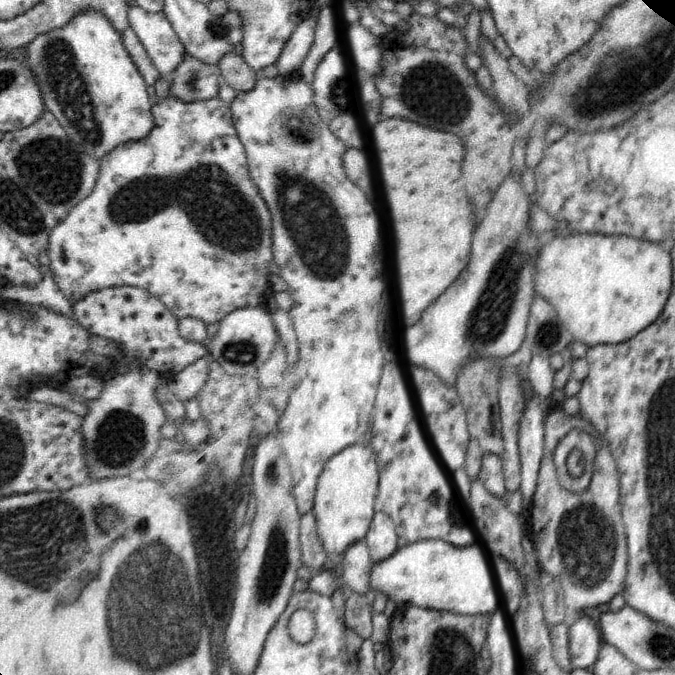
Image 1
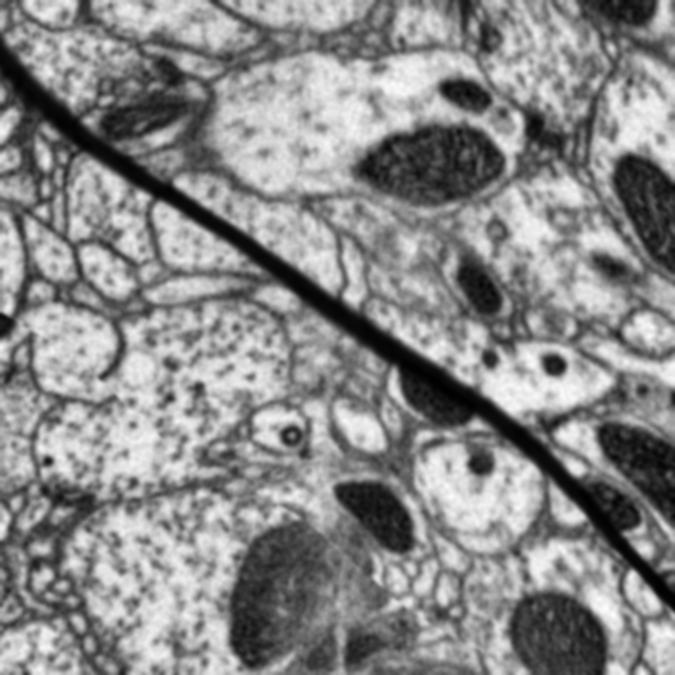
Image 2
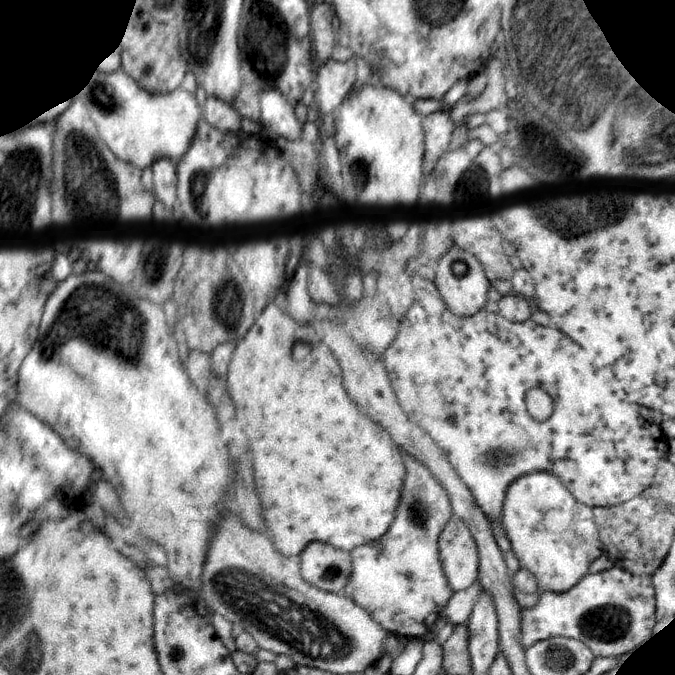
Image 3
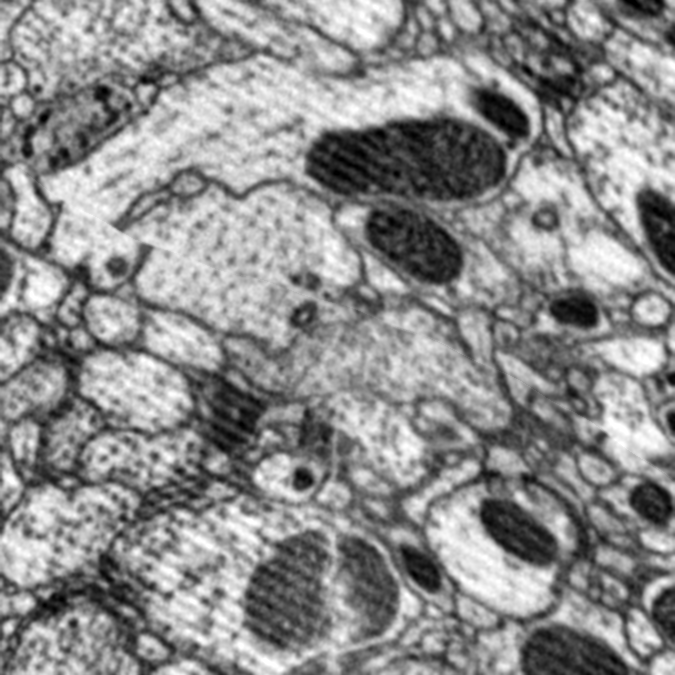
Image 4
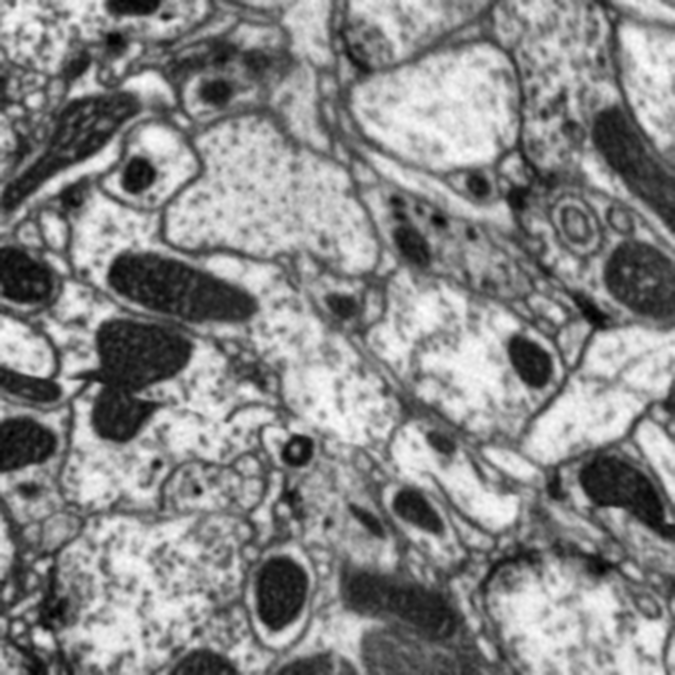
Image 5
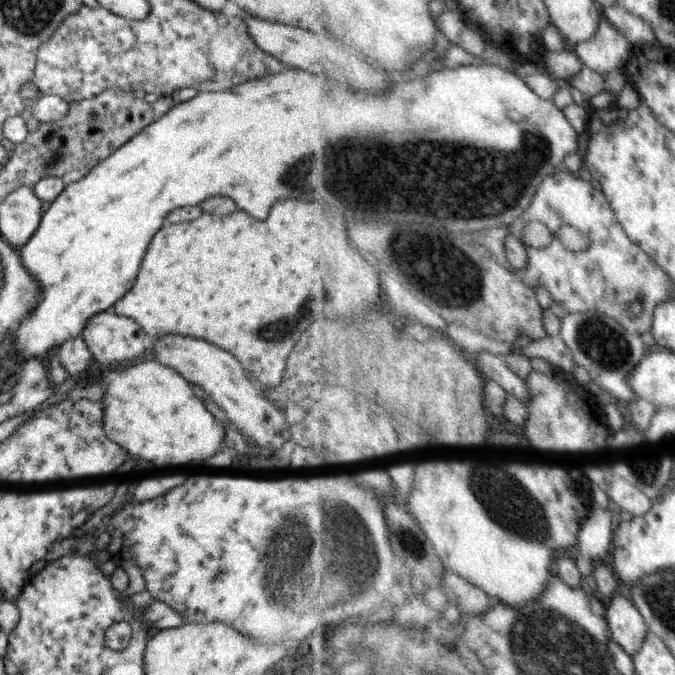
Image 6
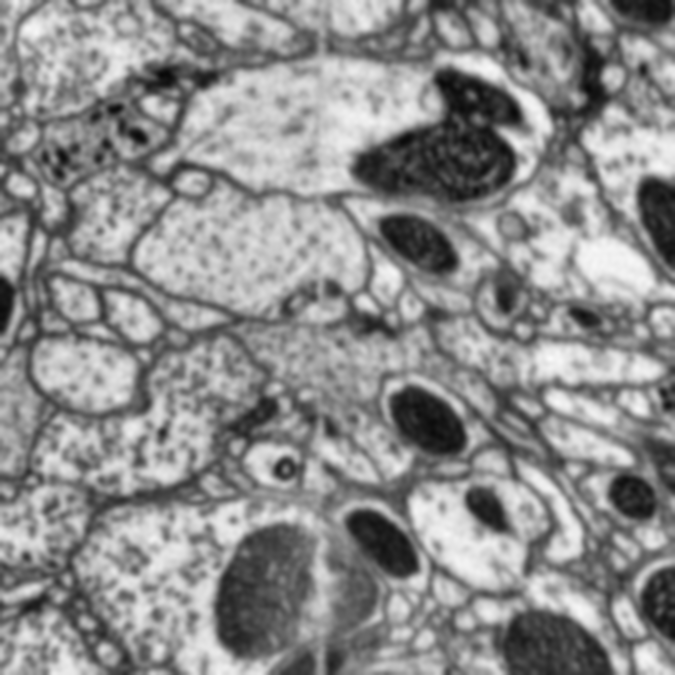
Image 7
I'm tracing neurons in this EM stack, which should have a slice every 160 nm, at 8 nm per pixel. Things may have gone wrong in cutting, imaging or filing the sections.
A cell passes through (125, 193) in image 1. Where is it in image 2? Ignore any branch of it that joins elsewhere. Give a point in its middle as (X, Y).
(189, 374)

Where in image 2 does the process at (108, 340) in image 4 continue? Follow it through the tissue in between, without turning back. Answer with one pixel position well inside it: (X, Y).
(53, 260)

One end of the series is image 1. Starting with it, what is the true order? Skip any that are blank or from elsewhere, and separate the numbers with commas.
1, 5, 3, 2, 7, 4, 6

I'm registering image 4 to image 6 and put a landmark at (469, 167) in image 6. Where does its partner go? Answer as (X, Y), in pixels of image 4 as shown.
(453, 148)

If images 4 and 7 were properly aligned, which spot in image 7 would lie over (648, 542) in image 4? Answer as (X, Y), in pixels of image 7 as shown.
(632, 534)

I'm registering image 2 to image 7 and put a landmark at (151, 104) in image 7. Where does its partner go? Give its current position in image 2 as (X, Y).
(124, 117)

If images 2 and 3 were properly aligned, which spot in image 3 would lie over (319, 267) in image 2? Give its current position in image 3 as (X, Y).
(268, 359)

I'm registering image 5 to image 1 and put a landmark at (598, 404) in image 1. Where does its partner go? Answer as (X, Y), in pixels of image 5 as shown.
(556, 181)

